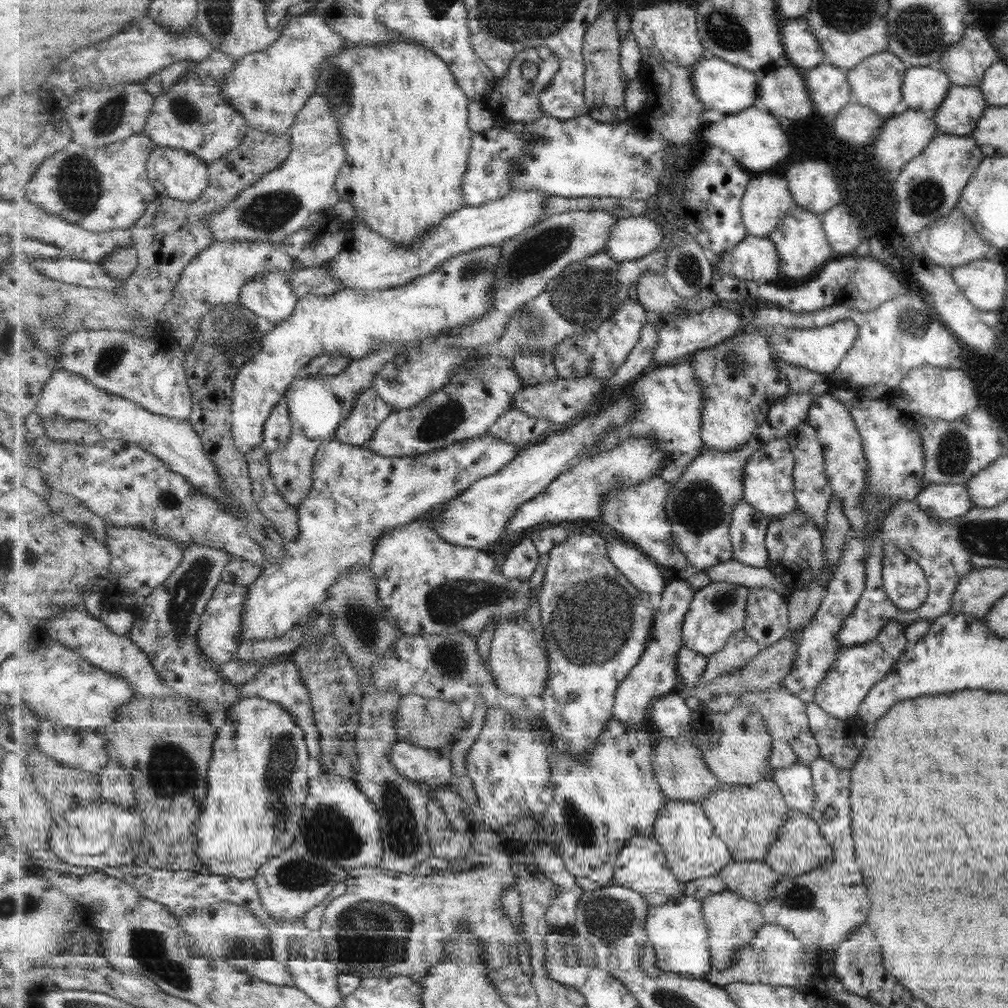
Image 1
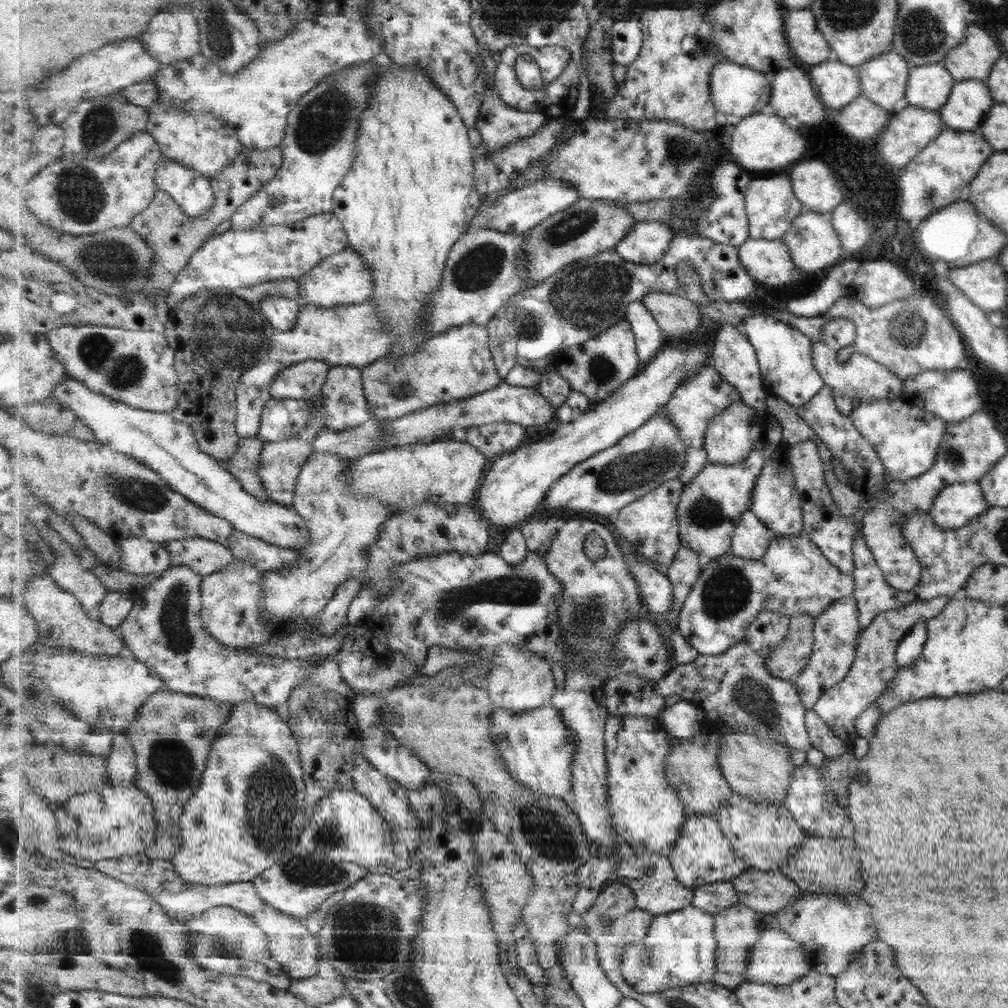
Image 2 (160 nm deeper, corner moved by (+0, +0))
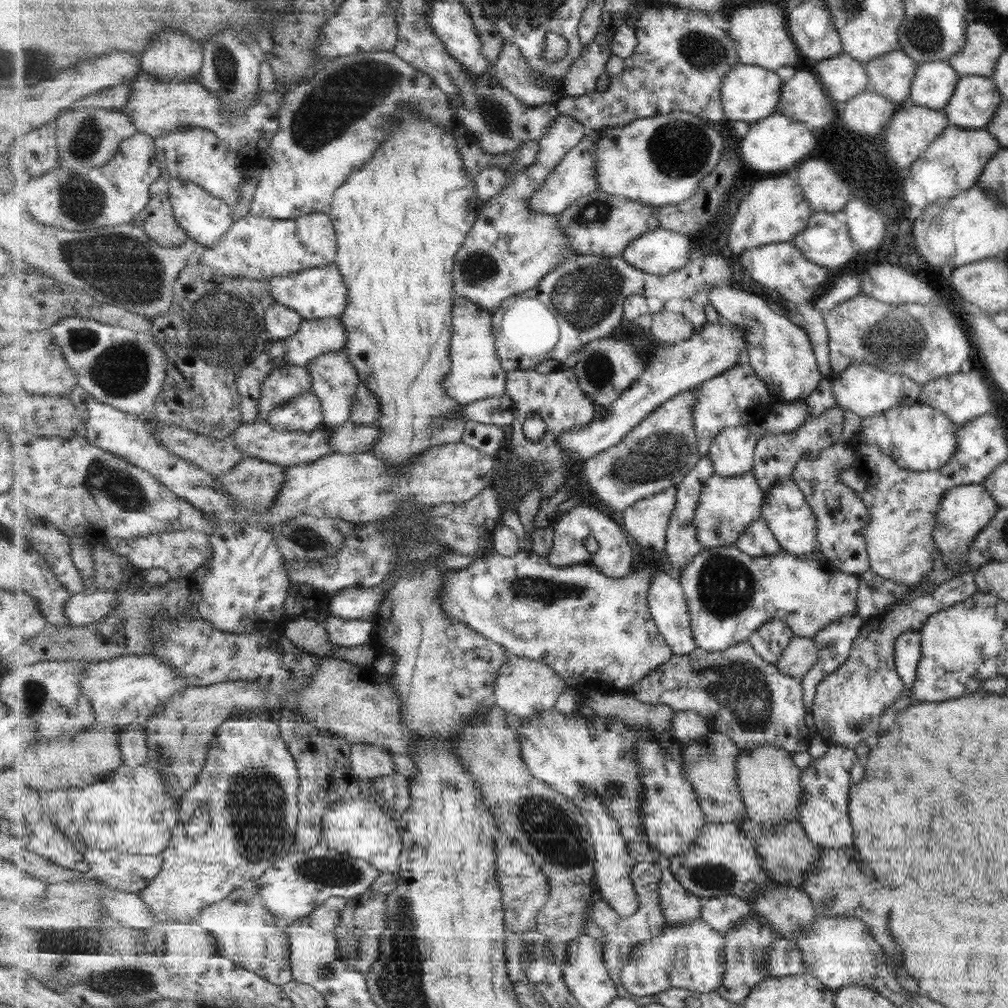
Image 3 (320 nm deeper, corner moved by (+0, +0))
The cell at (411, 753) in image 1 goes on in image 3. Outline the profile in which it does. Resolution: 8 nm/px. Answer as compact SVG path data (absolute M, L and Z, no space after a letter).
M368 742L354 743L351 748L353 770L357 772L359 780L375 780L396 773L395 754L385 751L379 746Z

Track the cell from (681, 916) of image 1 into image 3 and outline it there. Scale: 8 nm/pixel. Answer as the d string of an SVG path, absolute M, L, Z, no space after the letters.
M704 918L683 926L670 926L658 936L636 946L631 961L621 971L624 988L636 996L655 996L673 988L701 994L718 991L726 972L726 938Z

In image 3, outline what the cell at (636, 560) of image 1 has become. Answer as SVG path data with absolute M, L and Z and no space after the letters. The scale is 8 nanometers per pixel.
M660 572L652 580L652 588L649 589L648 606L660 633L672 647L675 655L688 655L698 647L695 635L692 631L691 616L689 616L688 600L684 586L677 576Z

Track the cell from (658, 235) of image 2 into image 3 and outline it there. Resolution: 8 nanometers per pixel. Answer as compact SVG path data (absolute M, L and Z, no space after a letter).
M658 226L634 240L622 257L645 273L667 276L685 269L691 252L693 240L690 235Z

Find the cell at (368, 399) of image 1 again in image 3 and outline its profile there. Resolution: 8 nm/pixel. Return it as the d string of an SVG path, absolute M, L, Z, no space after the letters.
M347 351L321 354L307 367L312 380L312 391L320 398L324 407L325 424L330 427L344 425L351 418L352 406L356 402L356 392L361 383L356 366L353 366L349 360Z

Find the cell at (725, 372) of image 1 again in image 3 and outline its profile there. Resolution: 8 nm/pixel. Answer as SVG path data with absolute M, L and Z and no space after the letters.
M747 425L722 430L711 445L708 454L714 464L712 472L721 477L735 478L743 477L749 471L753 471L757 443L758 437L750 431Z

